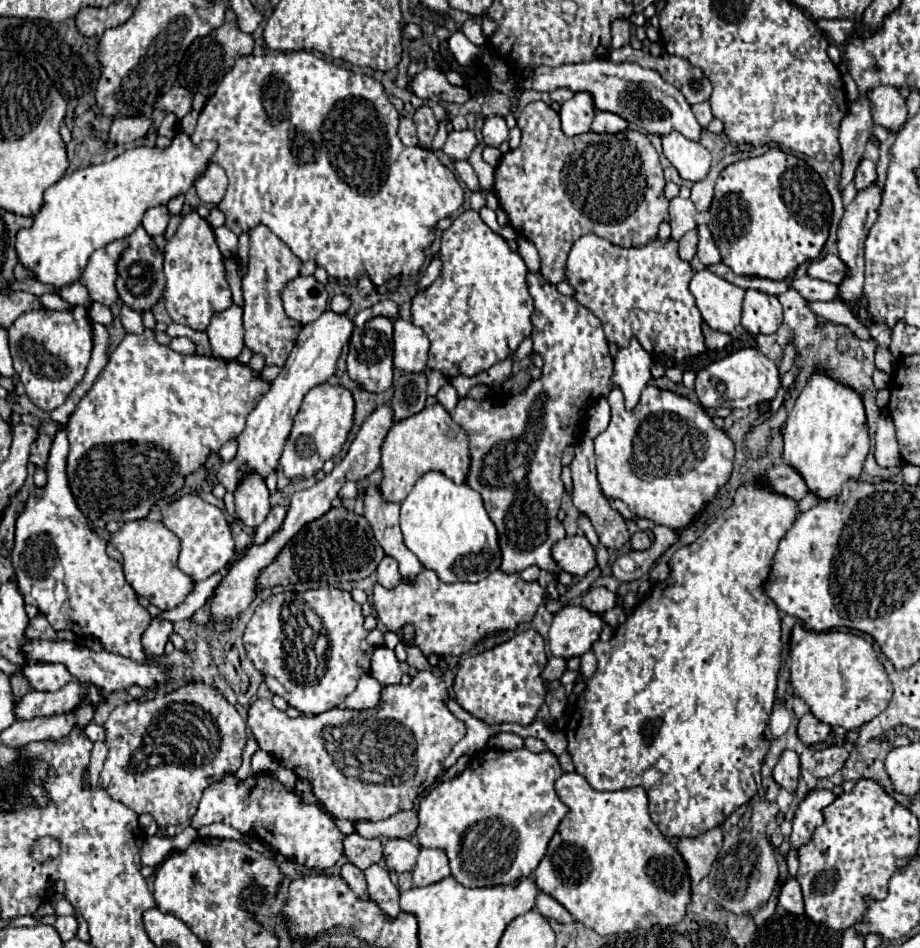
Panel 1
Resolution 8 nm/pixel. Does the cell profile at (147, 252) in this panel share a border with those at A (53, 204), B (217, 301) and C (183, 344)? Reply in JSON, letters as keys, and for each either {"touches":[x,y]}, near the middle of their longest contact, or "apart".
{"A":{"touches":[133,232]},"B":{"touches":[164,275]},"C":"apart"}

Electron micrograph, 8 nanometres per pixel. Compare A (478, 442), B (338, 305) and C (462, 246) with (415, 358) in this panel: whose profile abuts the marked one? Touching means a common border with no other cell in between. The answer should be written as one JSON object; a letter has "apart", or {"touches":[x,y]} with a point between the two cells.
{"A":"apart","B":"apart","C":{"touches":[426,336]}}

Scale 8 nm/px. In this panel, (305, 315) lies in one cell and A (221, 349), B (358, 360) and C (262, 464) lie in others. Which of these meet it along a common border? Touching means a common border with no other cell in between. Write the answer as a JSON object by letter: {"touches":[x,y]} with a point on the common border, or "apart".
{"A":"apart","B":"apart","C":{"touches":[316,317]}}

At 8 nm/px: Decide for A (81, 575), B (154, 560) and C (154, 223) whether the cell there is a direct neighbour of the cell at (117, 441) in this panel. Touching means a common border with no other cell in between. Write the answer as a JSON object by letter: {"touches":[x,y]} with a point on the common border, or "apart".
{"A":{"touches":[68,481]},"B":{"touches":[133,520]},"C":"apart"}

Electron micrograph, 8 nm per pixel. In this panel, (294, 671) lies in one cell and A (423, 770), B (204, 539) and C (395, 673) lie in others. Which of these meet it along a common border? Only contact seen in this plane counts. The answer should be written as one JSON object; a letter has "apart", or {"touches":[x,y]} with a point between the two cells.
{"A":{"touches":[323,712]},"B":"apart","C":{"touches":[370,660]}}

